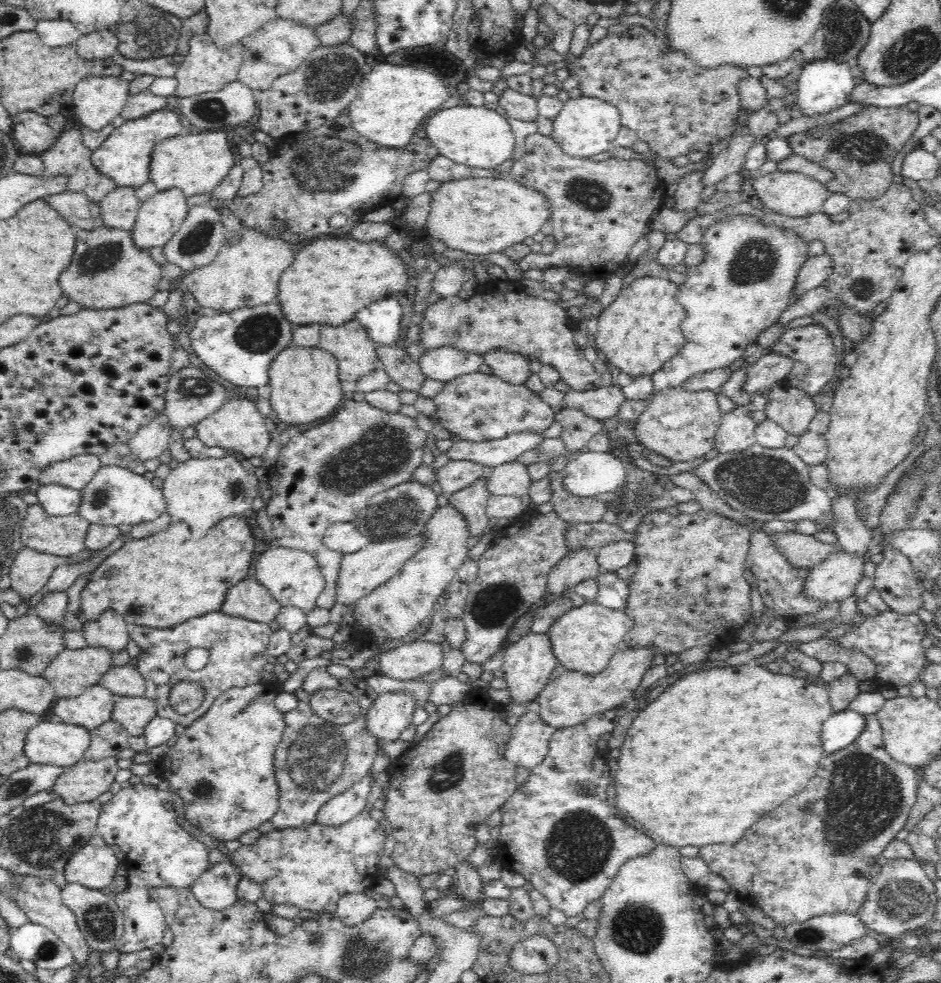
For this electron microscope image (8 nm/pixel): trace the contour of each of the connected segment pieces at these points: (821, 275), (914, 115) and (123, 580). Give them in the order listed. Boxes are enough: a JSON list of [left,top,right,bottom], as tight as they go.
[[794,254,833,296],[788,105,918,201],[80,515,254,629]]

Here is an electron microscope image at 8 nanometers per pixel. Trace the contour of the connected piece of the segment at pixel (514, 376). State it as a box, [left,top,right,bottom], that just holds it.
[482,348,530,385]

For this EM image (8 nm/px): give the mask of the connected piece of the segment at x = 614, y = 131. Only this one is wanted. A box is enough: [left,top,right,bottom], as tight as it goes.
[551,95,621,159]

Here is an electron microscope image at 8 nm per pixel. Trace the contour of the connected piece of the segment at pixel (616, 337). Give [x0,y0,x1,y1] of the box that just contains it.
[595,275,686,377]

